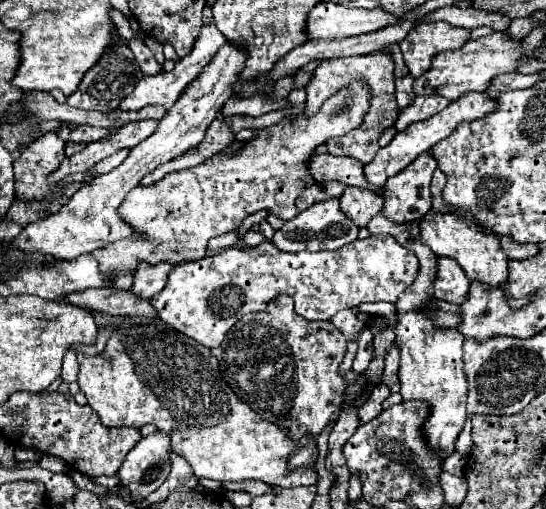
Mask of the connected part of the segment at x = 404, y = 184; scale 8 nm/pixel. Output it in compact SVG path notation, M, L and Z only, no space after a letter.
M421 154L403 174L391 176L385 184L383 214L393 222L419 220L431 210L430 184L435 172L435 158Z

